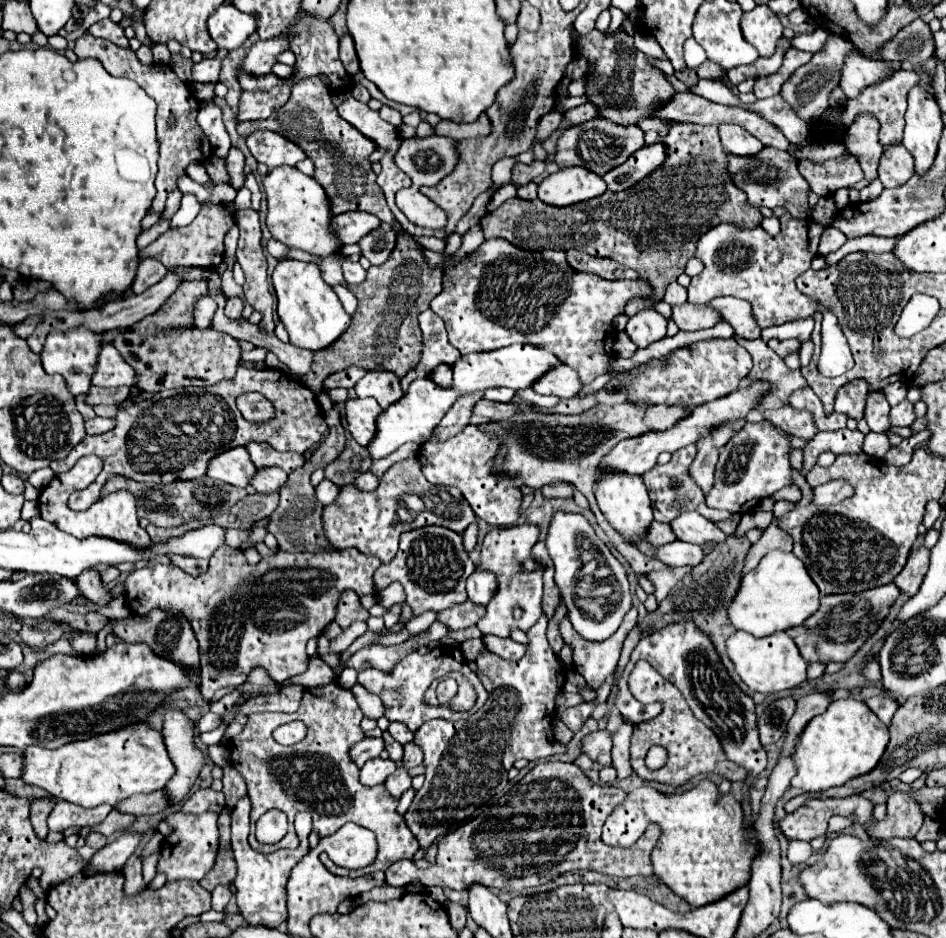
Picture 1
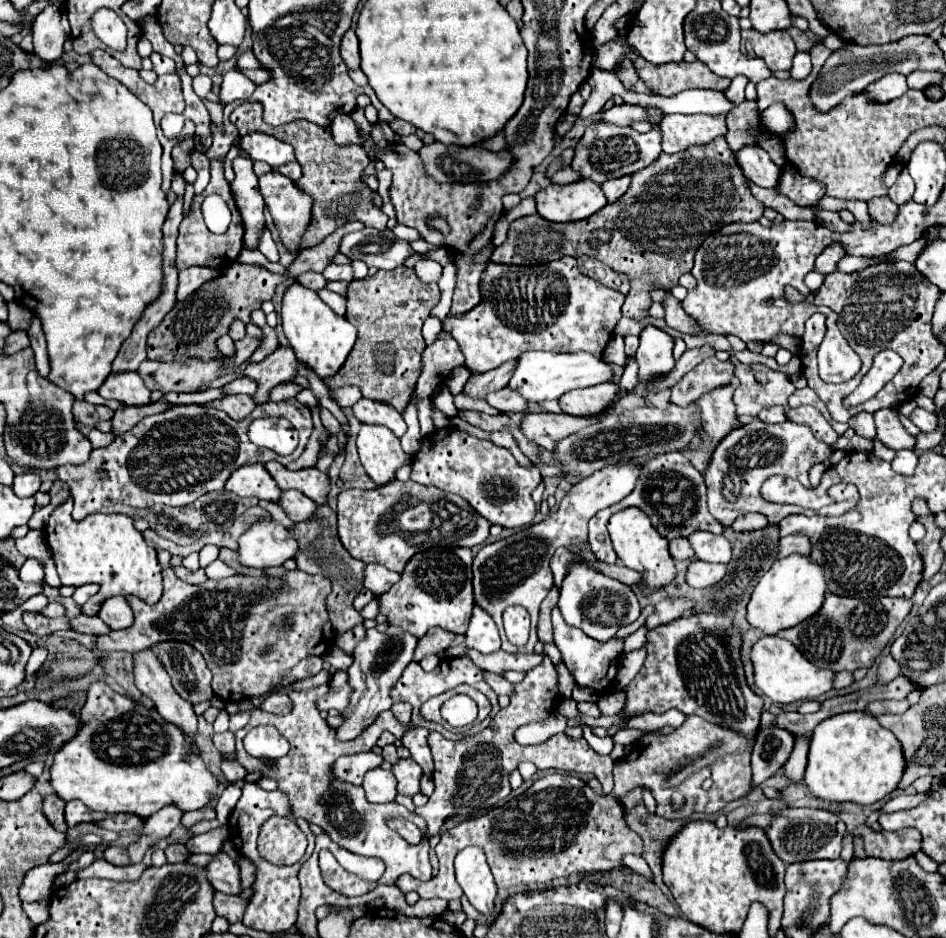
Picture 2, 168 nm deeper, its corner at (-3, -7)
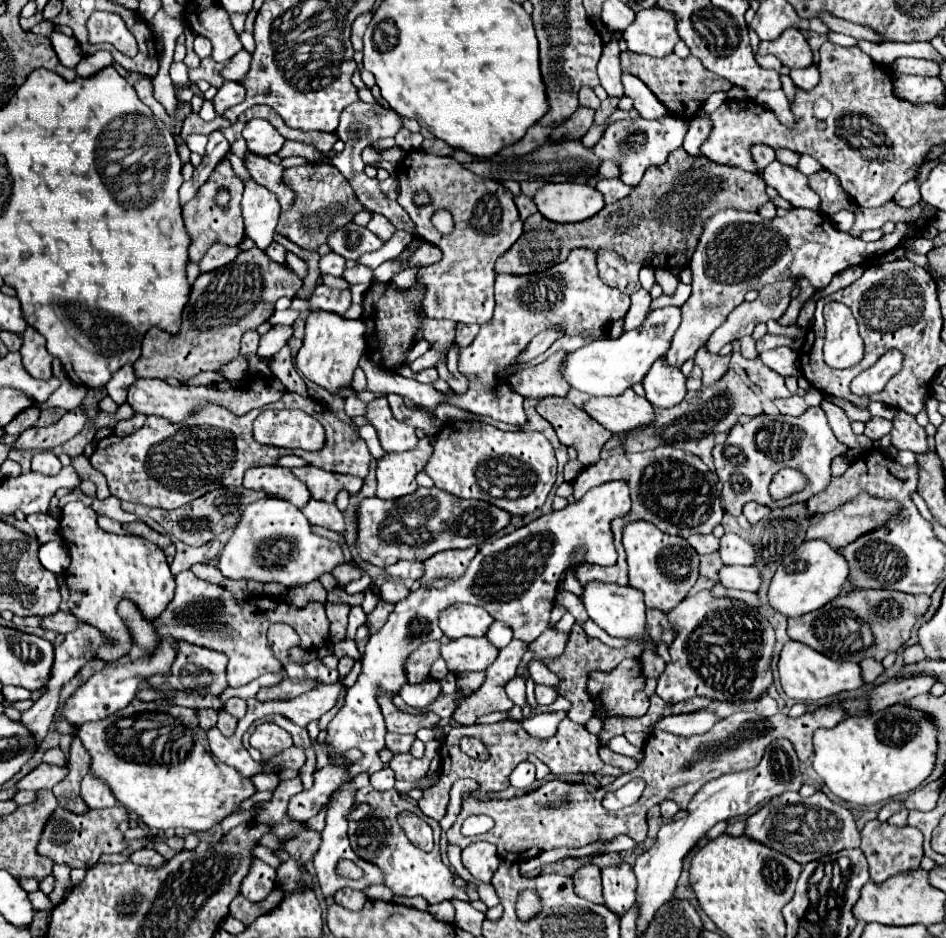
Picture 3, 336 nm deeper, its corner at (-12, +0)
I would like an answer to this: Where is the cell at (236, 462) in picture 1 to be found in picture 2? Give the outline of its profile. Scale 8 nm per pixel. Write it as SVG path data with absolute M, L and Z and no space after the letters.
M259 463L237 469L229 477L225 489L237 493L239 497L257 497L257 499L267 499L273 503L277 503L281 499L279 485Z

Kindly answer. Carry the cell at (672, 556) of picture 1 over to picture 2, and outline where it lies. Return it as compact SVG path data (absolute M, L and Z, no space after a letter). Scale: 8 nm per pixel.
M693 561L687 569L687 583L691 587L711 587L719 583L725 577L725 573L727 573L727 565Z

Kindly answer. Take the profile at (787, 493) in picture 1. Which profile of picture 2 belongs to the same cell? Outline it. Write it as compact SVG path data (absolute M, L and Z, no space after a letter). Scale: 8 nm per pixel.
M748 513L735 519L735 523L731 525L735 532L746 532L746 531L755 531L763 529L767 525L767 519L763 517L760 513Z

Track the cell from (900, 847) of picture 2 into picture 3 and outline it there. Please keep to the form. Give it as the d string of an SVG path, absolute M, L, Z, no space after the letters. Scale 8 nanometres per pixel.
M870 820L860 830L860 836L862 836L860 850L864 852L864 856L870 864L870 878L876 884L888 880L888 876L894 876L896 872L906 872L910 868L920 866L924 852L922 852L922 832L918 828L912 828L912 826L898 828L898 826L880 822L880 820Z

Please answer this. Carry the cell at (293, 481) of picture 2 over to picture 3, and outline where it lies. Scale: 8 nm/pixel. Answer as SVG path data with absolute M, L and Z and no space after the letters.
M316 466L292 468L292 474L308 486L312 498L316 498L316 500L334 502L338 490L346 488L350 494L356 494L362 488L362 478L358 478L358 476L326 472L326 470L320 470Z

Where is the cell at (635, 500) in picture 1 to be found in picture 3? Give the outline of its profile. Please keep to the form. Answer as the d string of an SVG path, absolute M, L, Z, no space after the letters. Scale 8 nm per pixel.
M634 520L622 528L622 542L628 558L630 586L644 592L648 608L670 612L680 600L684 600L686 592L698 578L698 554L692 552L690 544L684 538L666 534L652 522Z

